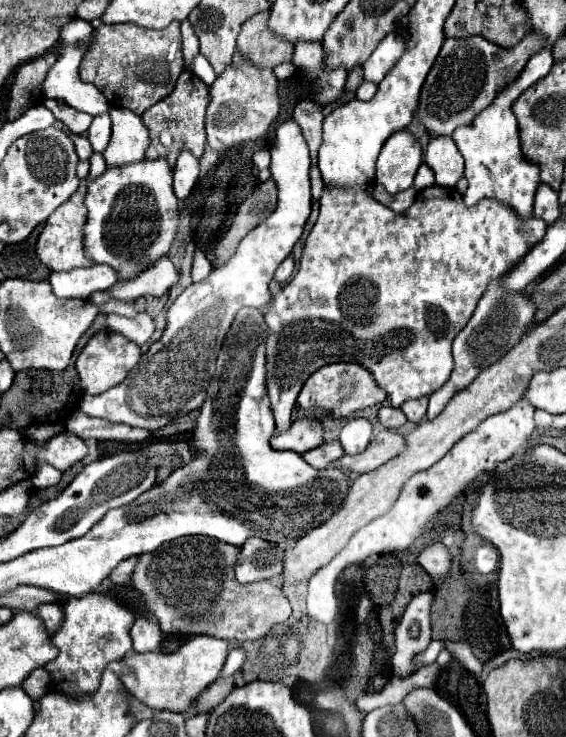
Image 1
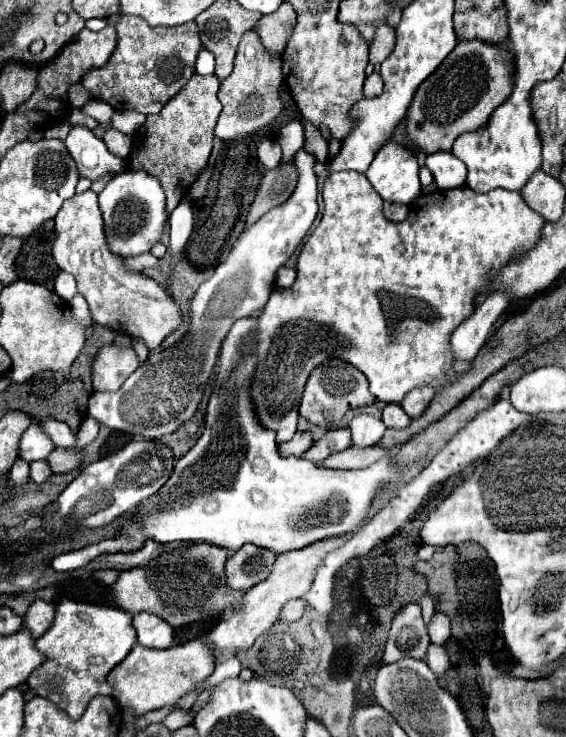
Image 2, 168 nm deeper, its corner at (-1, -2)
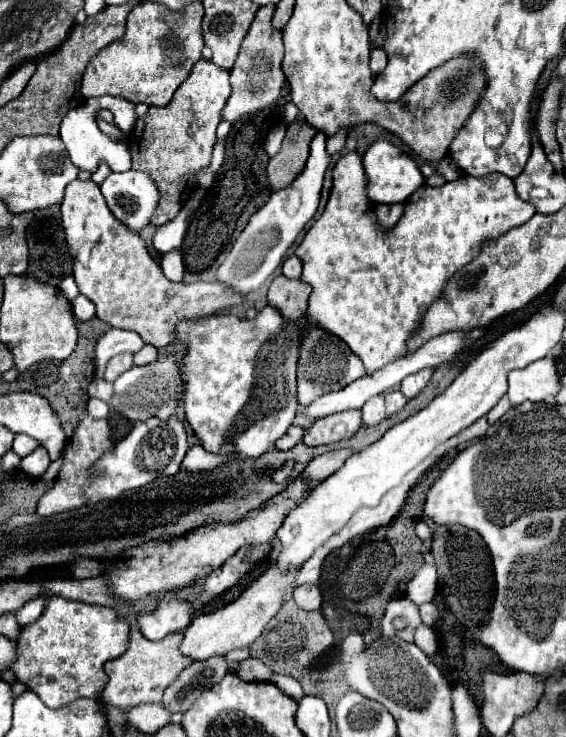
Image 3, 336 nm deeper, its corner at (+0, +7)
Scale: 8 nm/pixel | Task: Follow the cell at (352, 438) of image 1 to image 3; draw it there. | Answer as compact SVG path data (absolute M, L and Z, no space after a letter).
M374 396L362 406L362 424L364 426L376 426L386 418L384 412L384 396Z

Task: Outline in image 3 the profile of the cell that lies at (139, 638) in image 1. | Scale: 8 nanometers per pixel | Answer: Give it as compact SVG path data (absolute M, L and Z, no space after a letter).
M170 596L160 600L156 610L144 612L144 616L136 616L140 632L148 640L162 640L172 632L182 632L192 622L192 604L180 600L178 596Z

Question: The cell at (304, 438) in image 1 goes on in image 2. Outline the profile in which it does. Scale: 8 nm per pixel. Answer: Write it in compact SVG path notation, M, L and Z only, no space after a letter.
M297 431L291 441L285 441L285 443L279 445L279 453L283 457L289 457L289 455L301 457L311 445L313 445L313 435L309 431Z

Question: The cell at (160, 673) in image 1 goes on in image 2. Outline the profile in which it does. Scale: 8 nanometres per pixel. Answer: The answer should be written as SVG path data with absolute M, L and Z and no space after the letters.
M199 639L169 649L149 649L137 643L131 653L107 675L107 681L113 687L111 697L121 709L129 709L135 715L145 715L165 705L177 703L189 689L193 689L197 683L203 683L213 673L213 669L215 657Z

